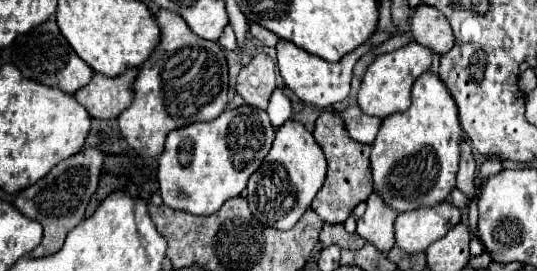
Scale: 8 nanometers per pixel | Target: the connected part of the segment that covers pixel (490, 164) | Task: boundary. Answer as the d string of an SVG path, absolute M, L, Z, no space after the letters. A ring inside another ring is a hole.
M489 158L481 164L481 178L489 178L489 176L495 176L501 172L501 160L499 158Z

